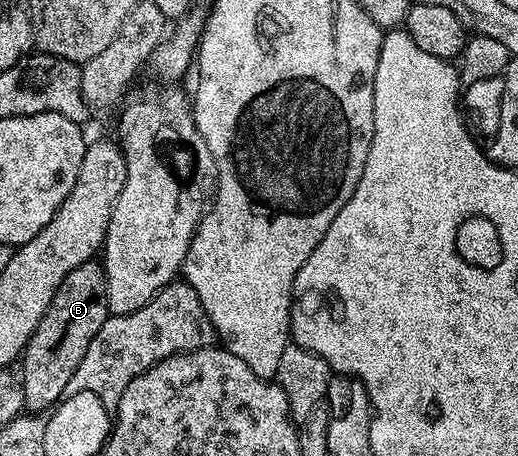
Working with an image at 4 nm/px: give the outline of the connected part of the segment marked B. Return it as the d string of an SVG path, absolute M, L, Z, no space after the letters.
M91 260L72 268L68 276L56 288L52 304L44 312L40 324L32 332L26 349L20 355L20 369L24 380L25 409L30 412L46 412L66 394L68 380L76 372L88 344L106 323L106 271L97 261Z

